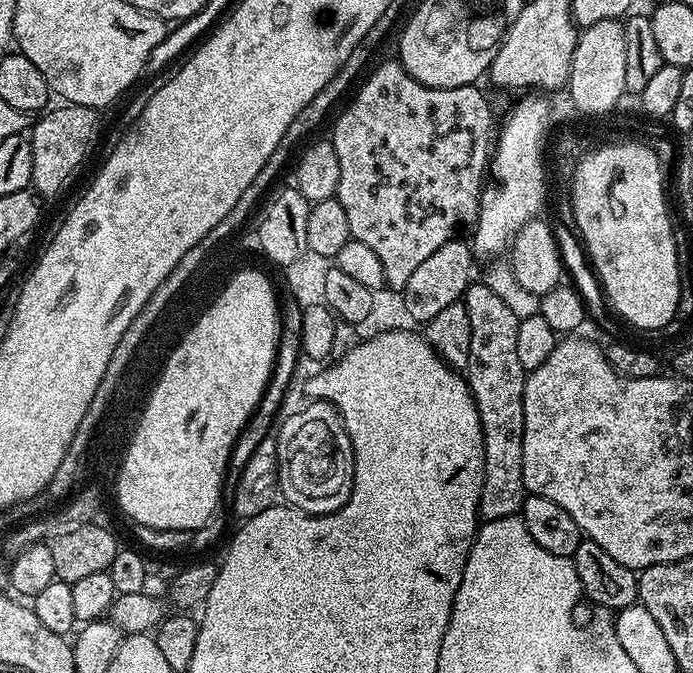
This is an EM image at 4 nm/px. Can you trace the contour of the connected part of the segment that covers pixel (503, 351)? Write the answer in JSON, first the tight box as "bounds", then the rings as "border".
{"bounds":[462,282,526,522],"border":[[[483,282],[469,283],[468,289],[464,292],[462,302],[466,306],[466,314],[470,314],[470,358],[466,369],[466,379],[468,381],[468,389],[472,391],[472,397],[476,403],[478,410],[478,418],[482,426],[482,438],[484,439],[484,481],[482,482],[482,494],[480,495],[480,515],[481,521],[487,522],[497,520],[498,518],[506,518],[507,516],[515,516],[523,509],[524,497],[526,489],[524,487],[524,475],[522,474],[522,442],[524,441],[524,382],[526,373],[522,362],[518,362],[518,326],[520,319],[510,311],[506,306],[506,302],[502,302],[502,298],[496,297],[494,290],[490,290],[490,286],[486,286]]]}

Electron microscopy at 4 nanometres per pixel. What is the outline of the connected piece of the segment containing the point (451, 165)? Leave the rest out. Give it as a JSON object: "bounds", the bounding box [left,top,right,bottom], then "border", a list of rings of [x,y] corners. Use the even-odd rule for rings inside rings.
{"bounds":[330,62,492,294],"border":[[[399,62],[392,64],[380,64],[368,76],[368,81],[356,92],[356,97],[344,108],[344,113],[336,120],[332,128],[330,139],[334,150],[338,154],[338,186],[336,187],[335,199],[340,201],[342,210],[346,212],[346,222],[350,224],[350,237],[365,246],[370,246],[374,254],[378,256],[378,262],[382,264],[385,285],[393,288],[396,294],[403,293],[406,282],[410,282],[410,274],[438,250],[446,242],[457,239],[464,227],[475,225],[476,215],[480,212],[480,193],[486,180],[486,169],[490,164],[490,136],[488,131],[492,128],[492,108],[488,100],[479,92],[476,84],[466,86],[454,86],[453,88],[431,88],[422,86],[403,68]]]}

